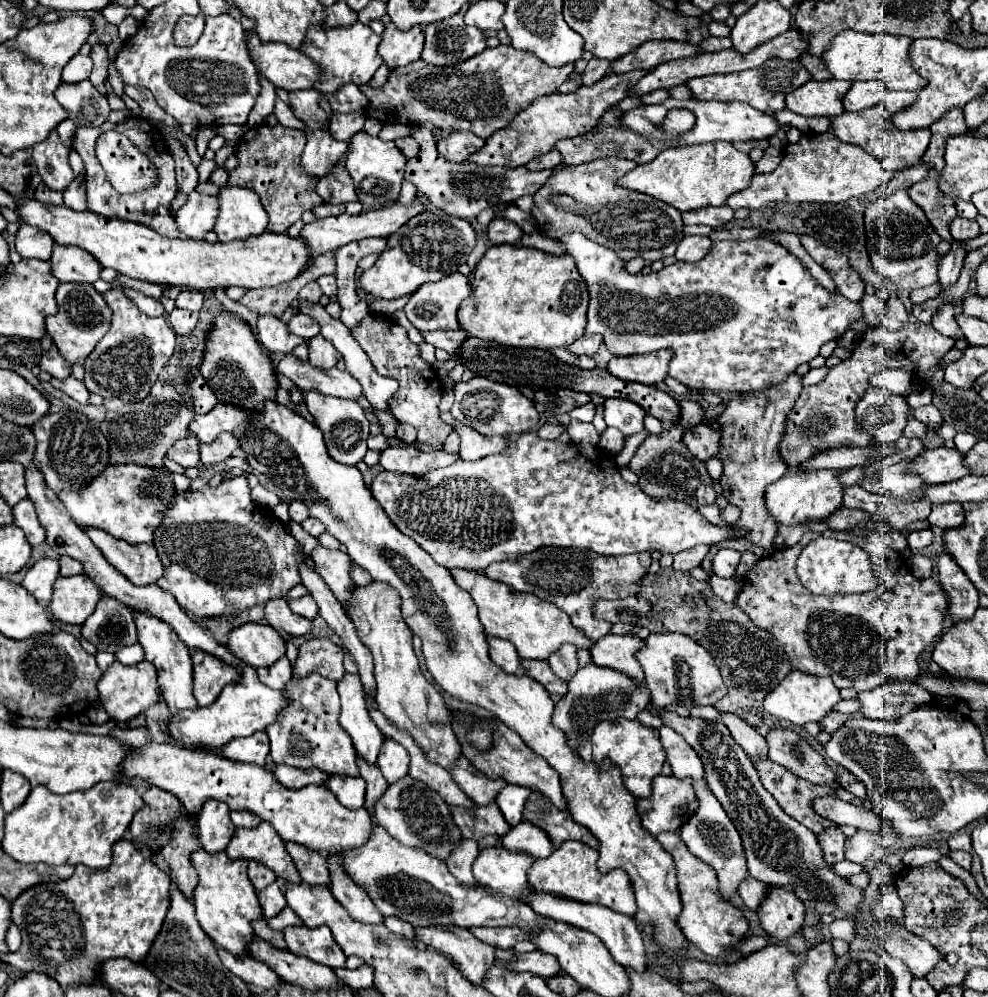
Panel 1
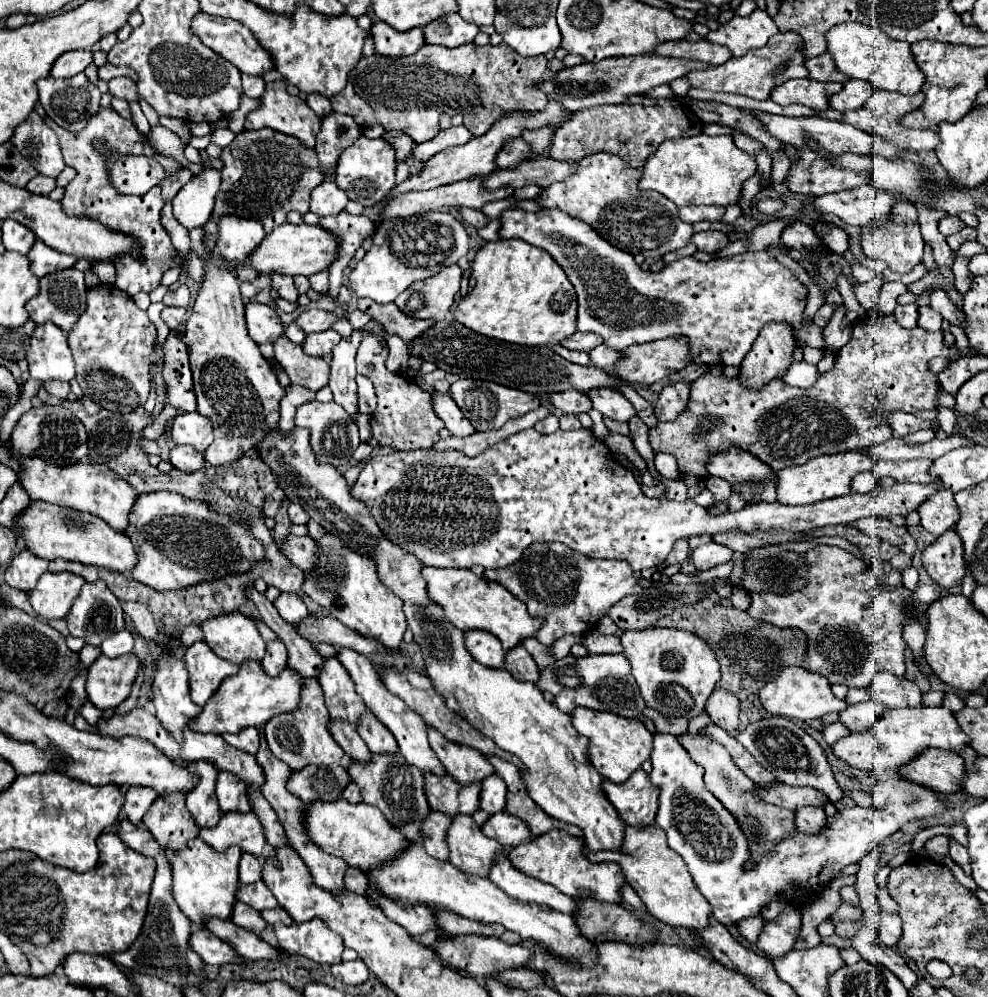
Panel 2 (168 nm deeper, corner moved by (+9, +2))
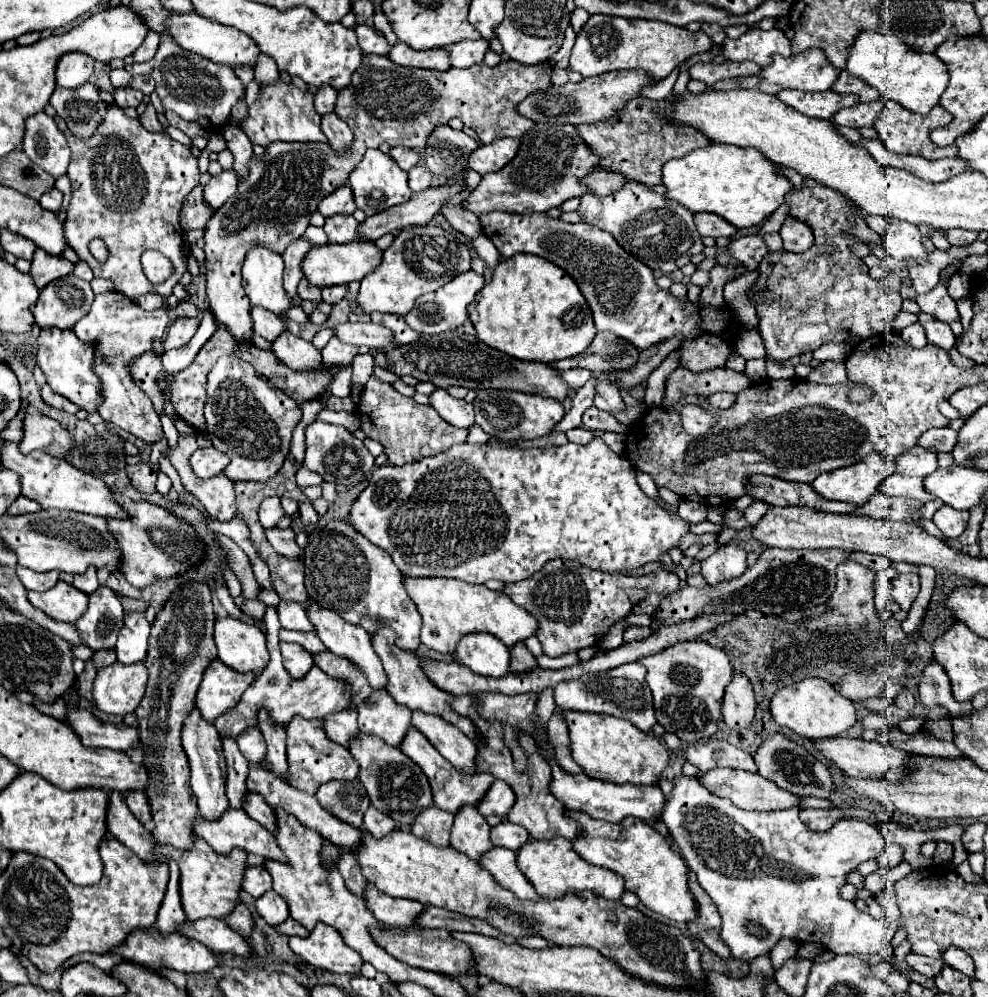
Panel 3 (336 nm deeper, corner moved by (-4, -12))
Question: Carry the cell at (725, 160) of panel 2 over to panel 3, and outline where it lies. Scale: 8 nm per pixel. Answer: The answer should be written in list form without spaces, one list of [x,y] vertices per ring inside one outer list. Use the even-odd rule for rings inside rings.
[[[710,144],[706,148],[694,150],[682,158],[670,160],[662,168],[662,182],[668,188],[666,198],[680,202],[690,212],[714,212],[722,218],[726,218],[736,228],[750,228],[760,222],[764,222],[782,202],[786,192],[792,190],[792,182],[780,174],[780,166],[766,160],[758,150],[754,148],[738,148],[738,146],[722,146],[722,144]]]

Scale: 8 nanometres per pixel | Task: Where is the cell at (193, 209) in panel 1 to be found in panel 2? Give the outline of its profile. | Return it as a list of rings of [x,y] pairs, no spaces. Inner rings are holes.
[[[207,168],[203,174],[193,176],[191,182],[173,198],[173,214],[177,222],[187,230],[203,228],[213,214],[219,182],[221,174],[213,168]]]

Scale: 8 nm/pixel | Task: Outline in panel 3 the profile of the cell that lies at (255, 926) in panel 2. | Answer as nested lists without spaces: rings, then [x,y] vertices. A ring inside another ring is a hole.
[[[240,902],[240,904],[236,904],[234,912],[232,912],[230,916],[226,916],[226,924],[228,924],[234,932],[238,932],[240,936],[248,938],[250,932],[252,932],[254,920],[252,920],[252,916],[250,916],[250,910]]]

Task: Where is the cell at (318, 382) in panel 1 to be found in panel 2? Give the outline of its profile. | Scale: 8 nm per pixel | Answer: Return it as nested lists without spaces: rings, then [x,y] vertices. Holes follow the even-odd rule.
[[[285,336],[275,344],[275,358],[281,368],[289,374],[293,384],[305,386],[313,392],[321,390],[329,382],[329,364],[323,358],[307,356],[301,346],[289,342]]]

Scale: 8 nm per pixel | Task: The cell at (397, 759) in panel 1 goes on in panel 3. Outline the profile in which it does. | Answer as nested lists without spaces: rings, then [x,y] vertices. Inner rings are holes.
[[[374,690],[366,704],[358,706],[358,728],[398,748],[410,724],[410,708],[402,708],[386,690]]]

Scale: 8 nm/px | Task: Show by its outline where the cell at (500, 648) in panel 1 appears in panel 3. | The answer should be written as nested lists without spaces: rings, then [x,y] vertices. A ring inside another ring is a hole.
[[[482,632],[474,634],[476,636],[464,636],[456,644],[456,662],[480,676],[504,676],[510,668],[510,652],[506,644],[494,640],[494,636],[482,636]]]

